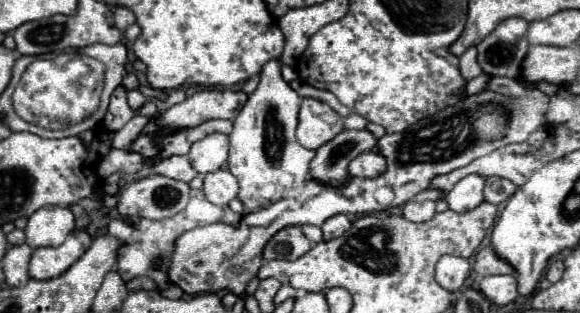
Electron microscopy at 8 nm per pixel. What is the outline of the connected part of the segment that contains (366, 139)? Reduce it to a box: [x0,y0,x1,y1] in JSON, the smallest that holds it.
[309,130,377,186]

